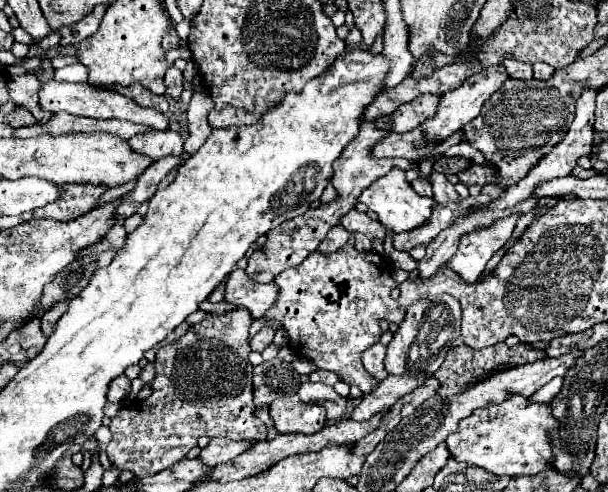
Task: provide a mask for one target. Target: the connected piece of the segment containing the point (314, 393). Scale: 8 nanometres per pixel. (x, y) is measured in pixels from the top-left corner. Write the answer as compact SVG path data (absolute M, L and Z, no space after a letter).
M305 382L299 386L297 390L299 398L303 402L313 402L313 404L319 404L327 410L327 418L335 420L339 416L345 416L347 414L347 406L345 406L345 398L341 398L333 386L327 386L327 384L313 384L313 382Z

